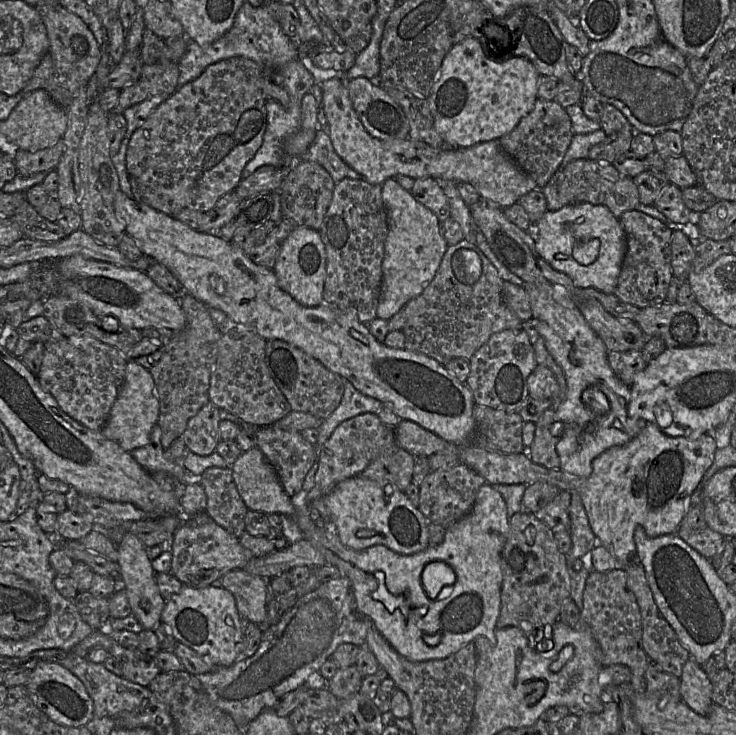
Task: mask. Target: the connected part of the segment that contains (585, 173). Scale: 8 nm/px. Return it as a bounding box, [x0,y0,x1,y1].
[558,158,640,218]

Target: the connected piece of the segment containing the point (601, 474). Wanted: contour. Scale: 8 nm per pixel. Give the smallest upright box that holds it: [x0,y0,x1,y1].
[579,424,716,569]

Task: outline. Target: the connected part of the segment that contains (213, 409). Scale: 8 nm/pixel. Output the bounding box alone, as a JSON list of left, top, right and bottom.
[181,401,220,456]

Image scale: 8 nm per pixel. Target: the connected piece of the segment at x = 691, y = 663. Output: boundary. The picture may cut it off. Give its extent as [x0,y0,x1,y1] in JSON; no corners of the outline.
[679,658,713,716]

